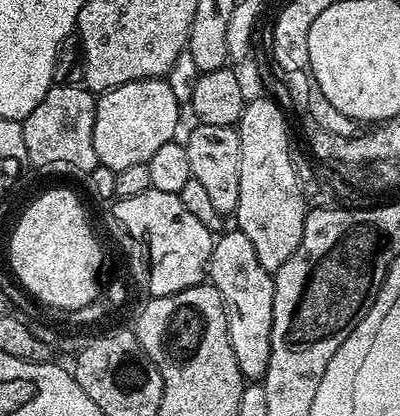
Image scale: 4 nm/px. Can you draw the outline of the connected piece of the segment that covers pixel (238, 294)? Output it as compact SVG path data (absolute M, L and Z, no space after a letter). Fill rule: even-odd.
M237 230L223 231L212 246L208 265L208 280L220 290L226 307L228 338L232 342L232 354L236 354L236 366L247 380L261 381L266 375L266 357L270 355L270 319L274 297L274 277L256 258L248 236Z

